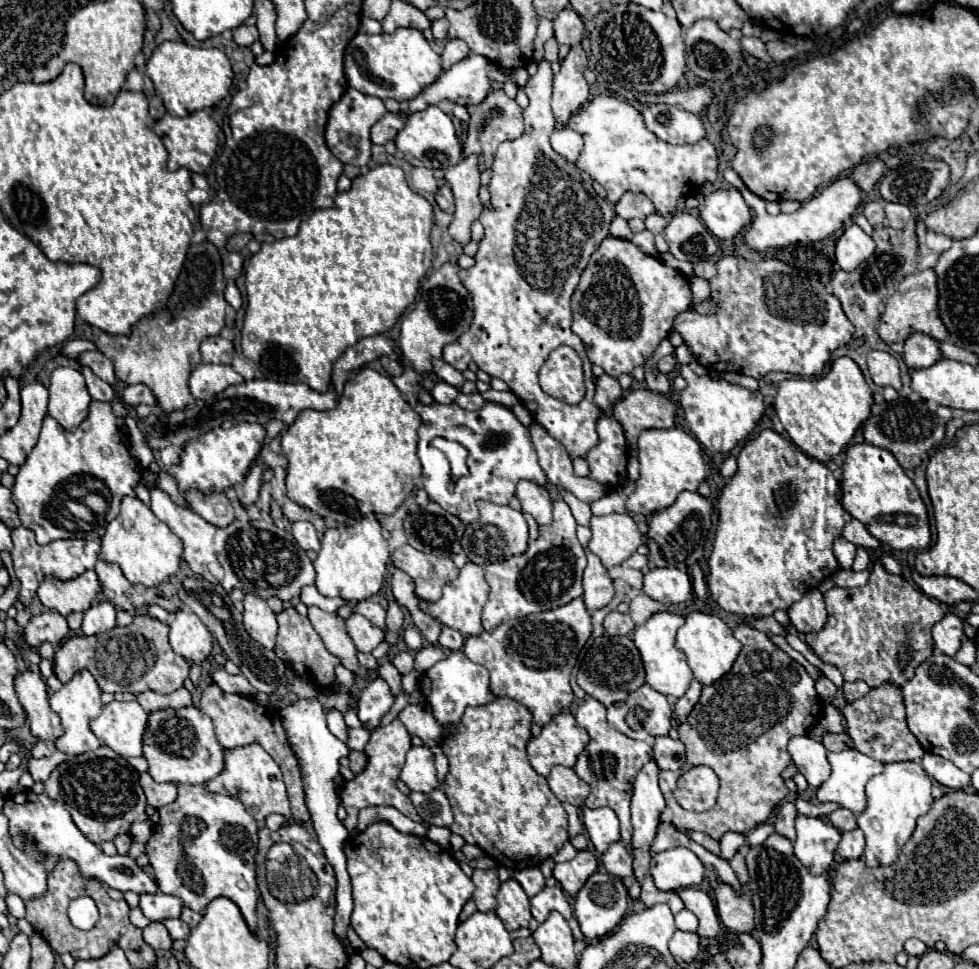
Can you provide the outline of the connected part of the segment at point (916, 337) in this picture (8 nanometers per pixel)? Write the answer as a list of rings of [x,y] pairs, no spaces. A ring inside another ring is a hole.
[[[913,332],[905,340],[905,350],[903,350],[903,362],[909,368],[929,368],[937,360],[941,360],[941,350],[939,342],[923,332]]]

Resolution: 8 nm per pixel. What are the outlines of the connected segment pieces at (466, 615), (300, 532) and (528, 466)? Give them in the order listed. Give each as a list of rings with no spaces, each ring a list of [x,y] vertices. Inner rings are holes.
[[[467,562],[461,572],[459,572],[459,578],[449,582],[445,588],[443,588],[443,596],[441,600],[437,602],[419,602],[419,606],[431,614],[433,618],[437,618],[443,626],[449,626],[457,632],[461,632],[463,636],[473,636],[473,634],[481,634],[483,628],[481,628],[481,612],[483,612],[483,606],[487,602],[487,594],[489,594],[489,584],[485,580],[485,572],[481,566],[473,564],[473,562]]]
[[[293,522],[291,526],[291,534],[295,536],[297,544],[303,548],[303,550],[319,550],[319,536],[313,528],[311,522]]]
[[[487,402],[479,412],[465,412],[463,408],[459,408],[457,404],[431,404],[431,406],[423,406],[423,404],[417,404],[415,406],[415,412],[421,416],[421,426],[419,426],[419,460],[423,470],[423,488],[425,492],[429,494],[429,500],[431,502],[437,502],[443,510],[447,510],[449,514],[457,516],[461,522],[469,524],[473,520],[477,520],[477,500],[489,500],[493,504],[507,504],[509,498],[515,494],[515,486],[519,480],[531,480],[535,482],[537,486],[545,488],[547,486],[547,476],[545,472],[541,470],[539,462],[537,462],[537,454],[535,454],[535,448],[529,440],[529,430],[515,418],[515,414],[505,408],[505,406],[499,406],[499,404],[493,404],[493,402]],[[433,438],[445,438],[445,440],[453,440],[453,442],[459,442],[461,446],[465,446],[469,450],[469,456],[467,456],[467,462],[469,462],[469,476],[465,478],[459,478],[453,486],[453,490],[448,490],[448,484],[450,483],[450,465],[444,454],[438,449],[429,446],[429,442]]]

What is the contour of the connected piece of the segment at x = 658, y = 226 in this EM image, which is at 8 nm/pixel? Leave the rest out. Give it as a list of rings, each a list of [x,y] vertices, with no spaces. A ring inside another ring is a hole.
[[[649,214],[647,218],[645,218],[645,226],[647,226],[647,230],[651,230],[653,234],[661,234],[663,230],[665,230],[665,226],[667,226],[667,222],[669,222],[669,218],[667,216],[661,216],[661,214]]]

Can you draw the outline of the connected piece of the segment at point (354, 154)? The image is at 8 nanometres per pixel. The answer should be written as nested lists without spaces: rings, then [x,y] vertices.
[[[347,88],[347,92],[341,96],[341,100],[329,110],[329,122],[327,122],[327,148],[331,150],[333,156],[337,156],[343,164],[353,164],[353,166],[367,166],[371,158],[371,140],[369,140],[369,130],[371,126],[385,114],[385,104],[383,100],[375,96],[367,96],[363,92],[357,92],[353,88]]]

